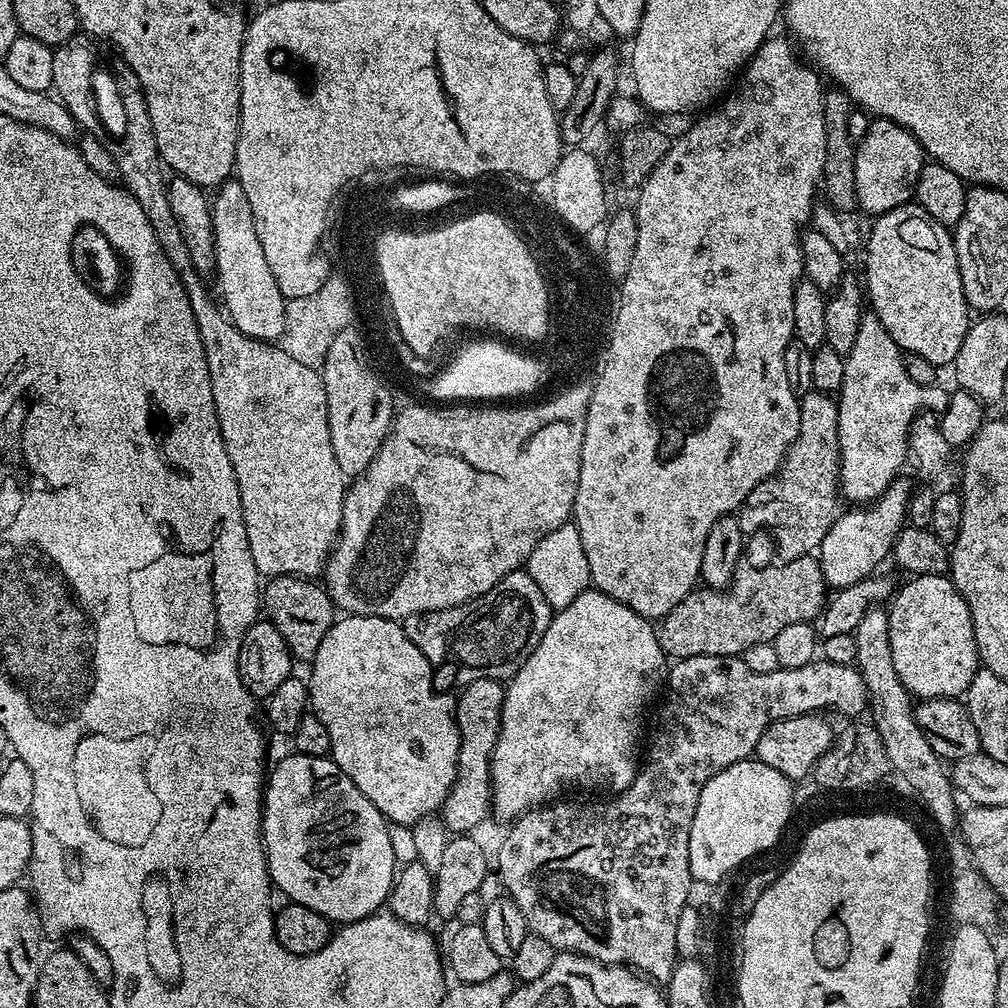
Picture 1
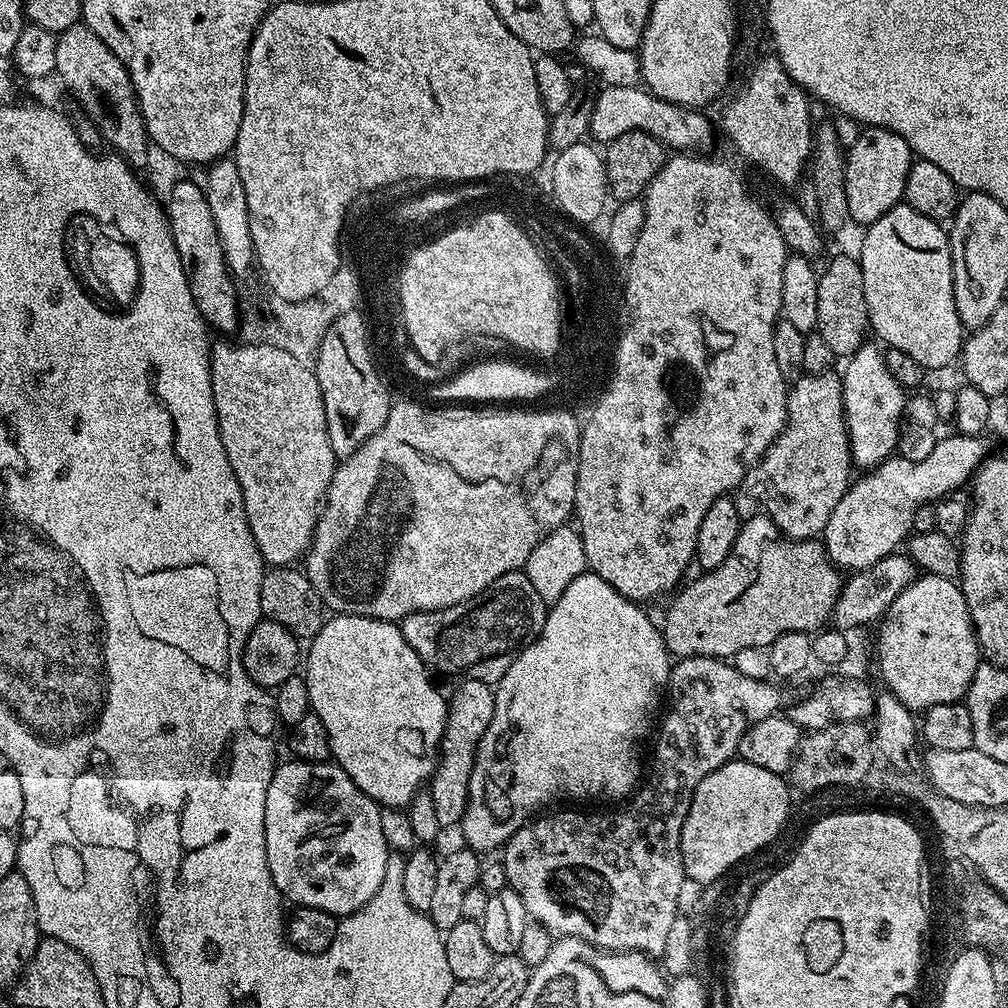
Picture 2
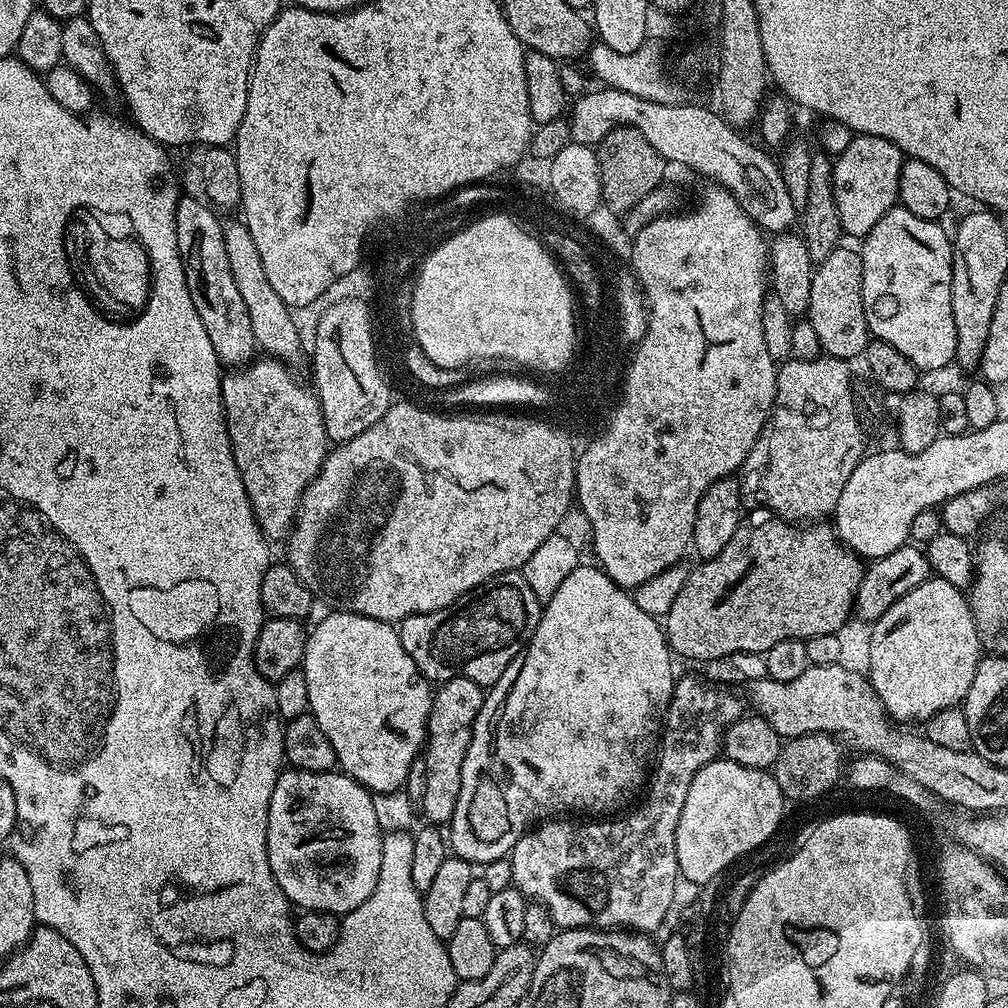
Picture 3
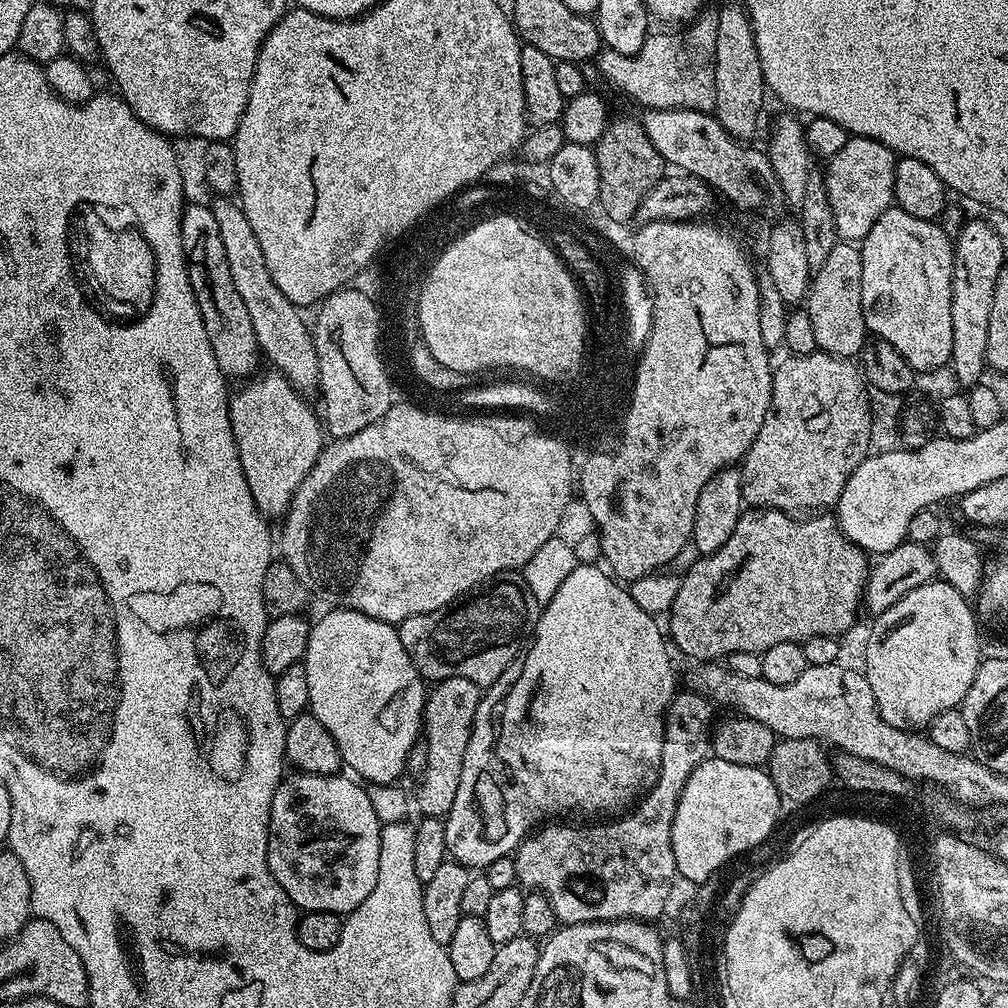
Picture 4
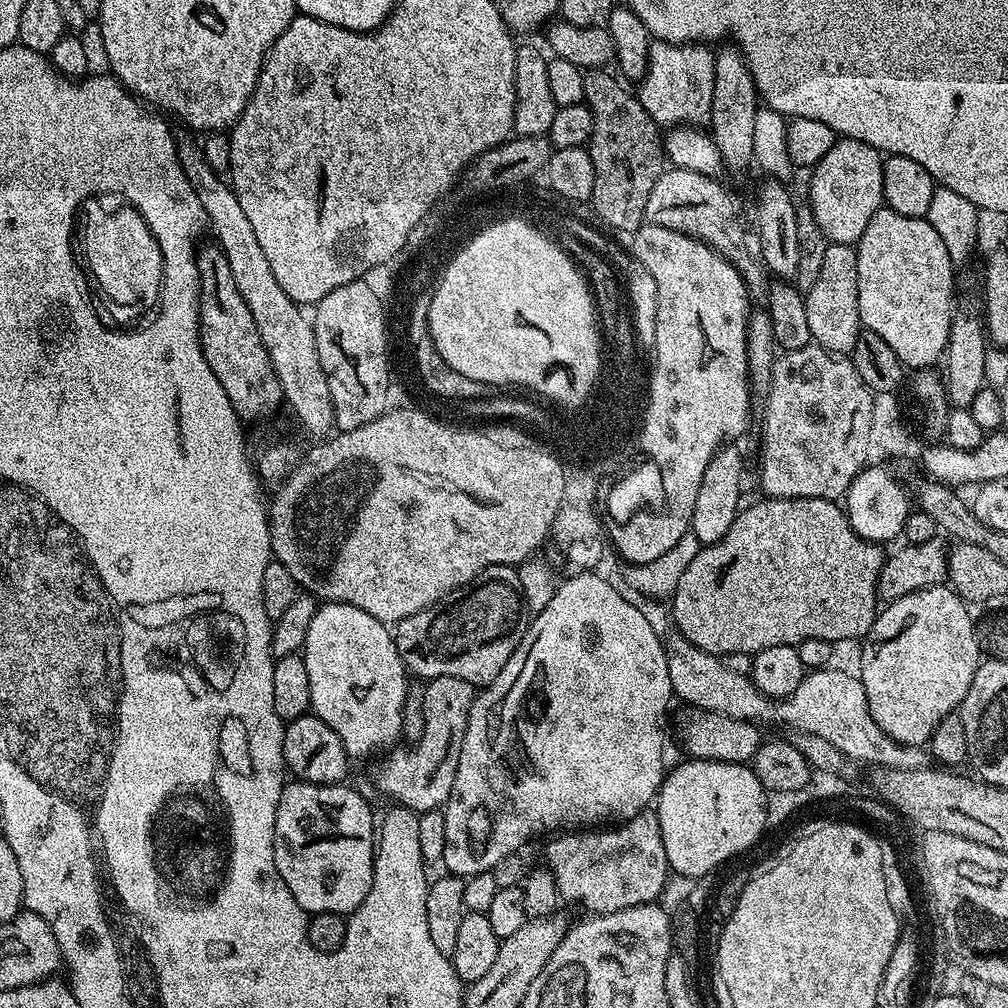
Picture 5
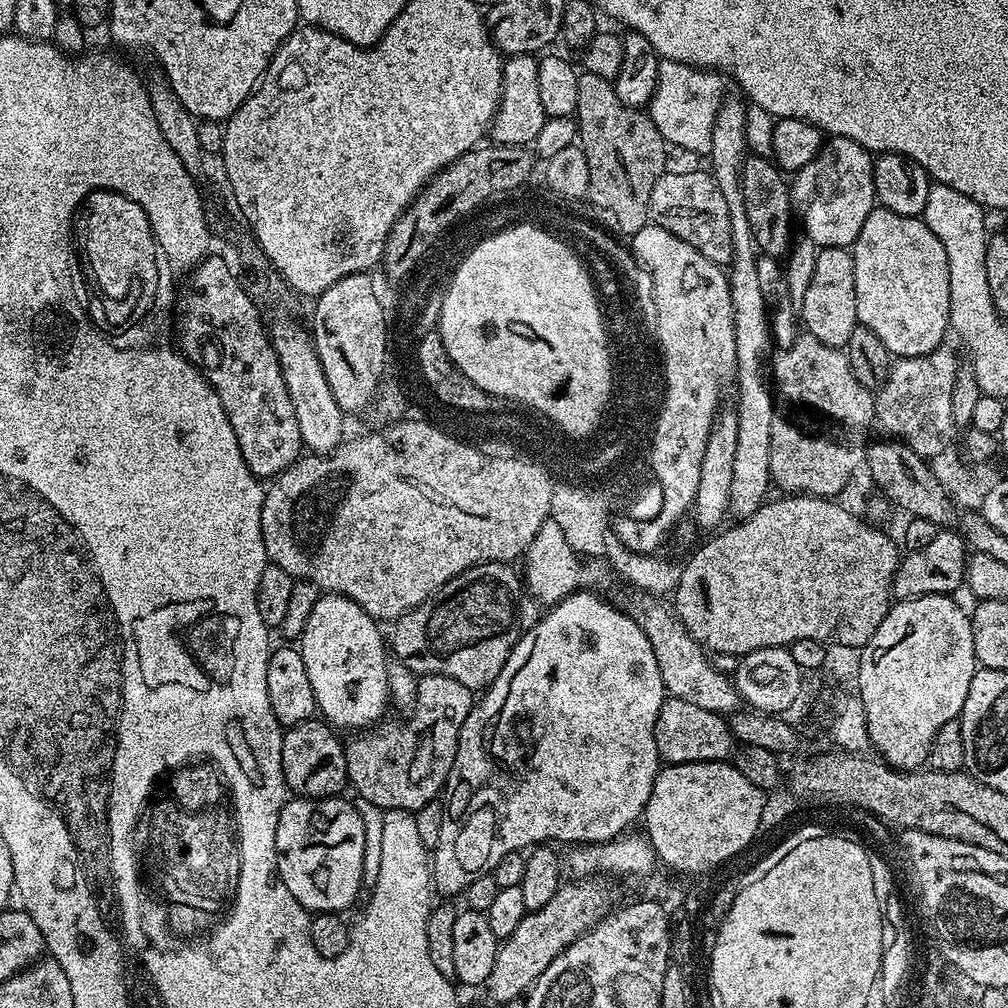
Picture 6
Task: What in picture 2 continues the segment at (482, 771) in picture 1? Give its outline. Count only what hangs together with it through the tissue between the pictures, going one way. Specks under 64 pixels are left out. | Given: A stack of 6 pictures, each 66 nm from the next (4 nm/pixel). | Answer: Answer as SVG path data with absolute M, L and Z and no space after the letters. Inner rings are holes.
M461 679L456 688L456 693L448 700L448 717L444 723L444 740L440 743L440 754L436 761L436 771L432 774L430 791L433 796L435 813L441 829L455 829L460 821L464 819L464 811L468 805L468 787L470 776L474 770L476 751L482 742L482 736L486 734L486 726L490 726L490 718L494 718L494 702L496 694L493 685L477 680Z

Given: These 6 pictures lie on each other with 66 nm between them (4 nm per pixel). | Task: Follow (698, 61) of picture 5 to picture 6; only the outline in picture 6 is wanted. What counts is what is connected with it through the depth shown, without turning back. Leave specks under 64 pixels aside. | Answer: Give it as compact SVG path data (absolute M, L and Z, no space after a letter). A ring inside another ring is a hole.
M661 59L658 84L648 105L648 113L667 145L701 156L708 155L713 138L714 118L717 117L718 106L726 95L721 79L723 77L711 69Z

